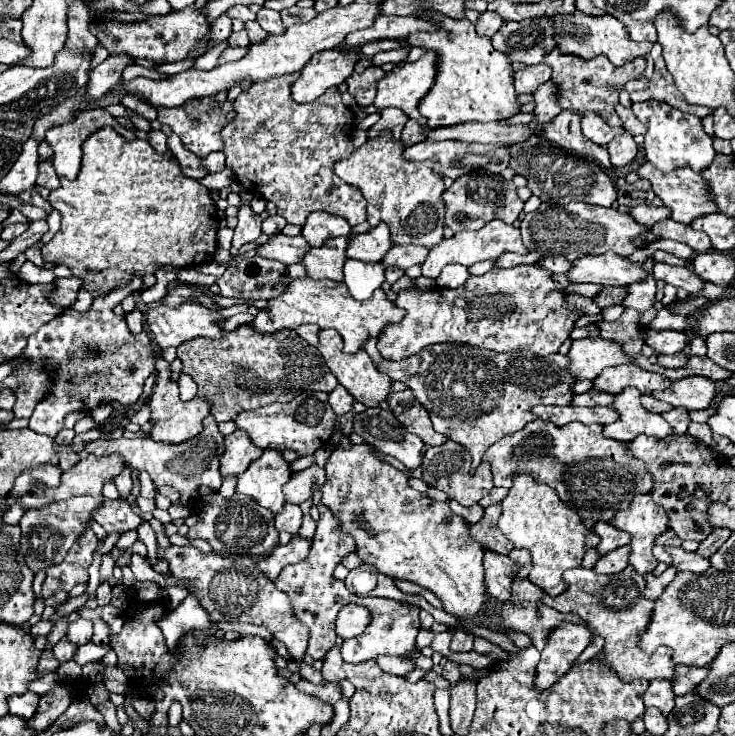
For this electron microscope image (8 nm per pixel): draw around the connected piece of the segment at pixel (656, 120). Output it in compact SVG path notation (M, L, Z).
M643 101L643 103L635 103L633 105L633 113L637 115L639 121L643 121L647 125L647 133L645 133L645 157L649 163L653 163L657 169L669 173L675 171L679 167L689 167L695 173L707 169L715 157L715 149L713 149L713 139L709 135L705 135L703 125L697 117L691 117L689 113L683 113L667 103L661 101Z

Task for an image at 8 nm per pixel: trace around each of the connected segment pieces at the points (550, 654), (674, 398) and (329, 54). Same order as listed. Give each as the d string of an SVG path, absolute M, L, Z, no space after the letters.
M563 623L555 633L551 633L545 649L541 651L541 661L537 669L535 685L537 689L549 689L563 677L585 647L593 641L591 631L585 625Z
M685 377L685 379L673 381L671 389L653 393L653 397L661 399L669 405L687 407L689 411L711 407L715 395L717 395L715 383L705 377Z
M327 49L315 53L311 61L303 67L301 77L291 87L293 99L299 103L311 103L329 87L341 85L351 73L355 63L361 59L357 49Z

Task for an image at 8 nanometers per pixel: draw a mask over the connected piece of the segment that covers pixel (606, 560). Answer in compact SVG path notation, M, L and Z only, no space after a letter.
M619 547L619 549L603 555L597 561L597 565L593 567L593 571L595 573L603 573L603 575L621 573L629 565L629 555L631 555L631 549L629 547Z

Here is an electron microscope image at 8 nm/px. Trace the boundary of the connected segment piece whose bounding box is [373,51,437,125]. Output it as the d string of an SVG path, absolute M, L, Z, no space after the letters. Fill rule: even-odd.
M427 51L415 63L395 65L377 85L375 107L383 111L385 107L397 107L405 111L419 125L425 125L419 113L419 101L429 93L437 77L437 55Z

